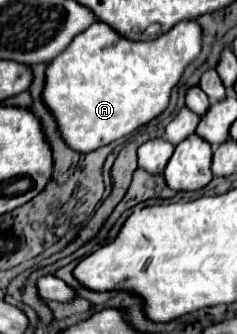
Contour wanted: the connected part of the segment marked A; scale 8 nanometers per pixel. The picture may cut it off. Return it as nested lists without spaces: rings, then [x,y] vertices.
[[[97,21],[49,63],[43,101],[57,117],[61,135],[71,149],[89,153],[161,115],[173,87],[201,49],[203,29],[197,21],[181,21],[151,41],[131,41],[111,25]]]

